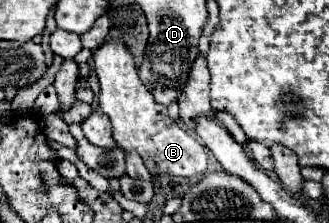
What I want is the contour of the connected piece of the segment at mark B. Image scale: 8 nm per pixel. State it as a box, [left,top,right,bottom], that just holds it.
[93,39,207,177]

